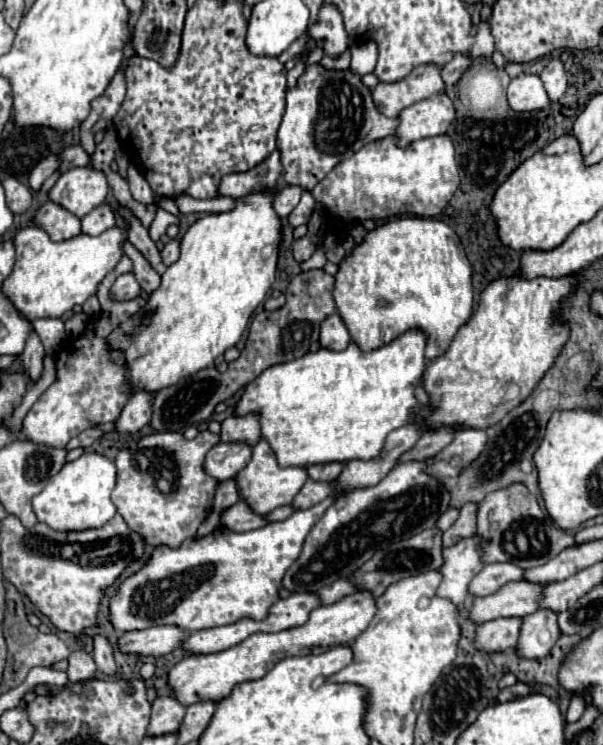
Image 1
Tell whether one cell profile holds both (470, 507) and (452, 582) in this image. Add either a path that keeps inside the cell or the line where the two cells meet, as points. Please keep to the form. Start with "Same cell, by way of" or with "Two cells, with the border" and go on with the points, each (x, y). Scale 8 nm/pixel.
Two cells, with the border (444, 547), (454, 546), (455, 544), (458, 544), (461, 540), (463, 540), (463, 538), (468, 538), (476, 534)

